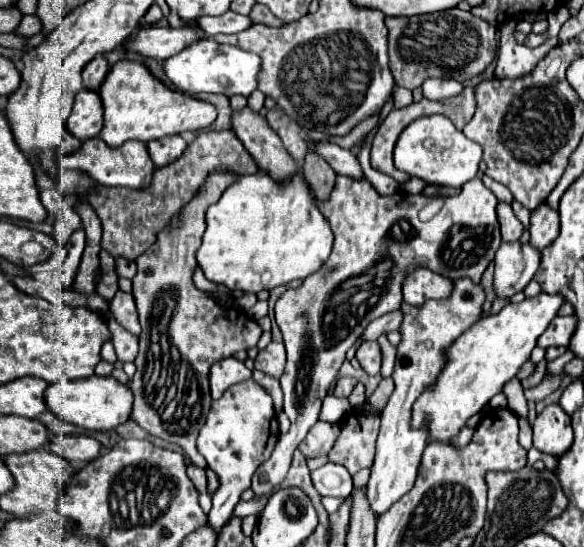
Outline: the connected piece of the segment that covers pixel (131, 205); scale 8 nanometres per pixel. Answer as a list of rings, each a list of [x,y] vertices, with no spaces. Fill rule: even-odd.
[[[231,130],[223,132],[201,132],[185,150],[177,162],[157,168],[153,174],[153,182],[149,188],[133,190],[133,188],[109,188],[109,186],[95,186],[93,198],[89,198],[93,210],[97,212],[101,224],[103,224],[103,240],[101,248],[107,250],[113,258],[127,258],[135,260],[141,256],[153,242],[157,240],[157,234],[167,226],[169,218],[181,210],[185,202],[197,192],[197,188],[203,184],[205,176],[213,170],[233,170],[235,174],[253,174],[257,172],[257,164],[249,156],[249,152],[243,150],[243,144],[237,140],[237,136]]]

